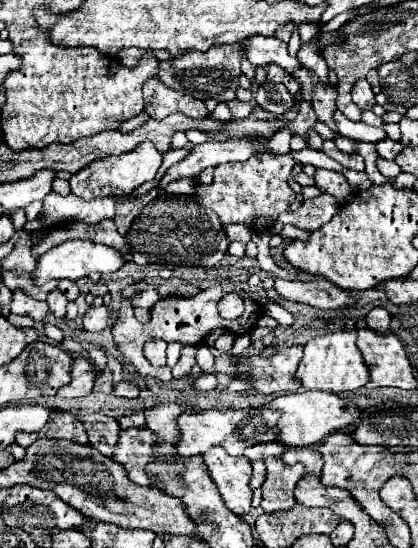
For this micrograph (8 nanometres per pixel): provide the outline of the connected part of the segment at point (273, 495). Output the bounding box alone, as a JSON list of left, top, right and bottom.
[261,458,305,514]

